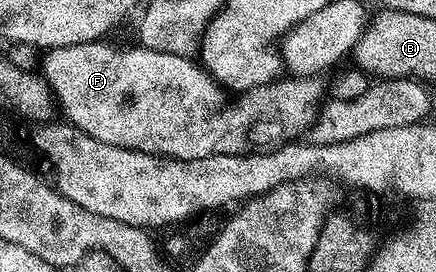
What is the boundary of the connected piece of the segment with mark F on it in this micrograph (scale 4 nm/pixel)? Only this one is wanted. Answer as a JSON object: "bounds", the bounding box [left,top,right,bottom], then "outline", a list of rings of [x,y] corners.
{"bounds":[41,41,321,159],"outline":[[[96,41],[52,47],[44,55],[47,56],[43,59],[41,74],[55,95],[58,110],[67,114],[68,124],[105,145],[149,151],[169,159],[204,159],[214,155],[253,155],[260,151],[274,151],[276,147],[296,142],[302,136],[299,134],[307,126],[312,126],[321,105],[320,80],[315,77],[276,78],[270,83],[238,92],[232,98],[235,100],[227,103],[228,92],[194,58],[151,51],[140,45],[134,45],[128,51],[118,51],[107,41]]]}

